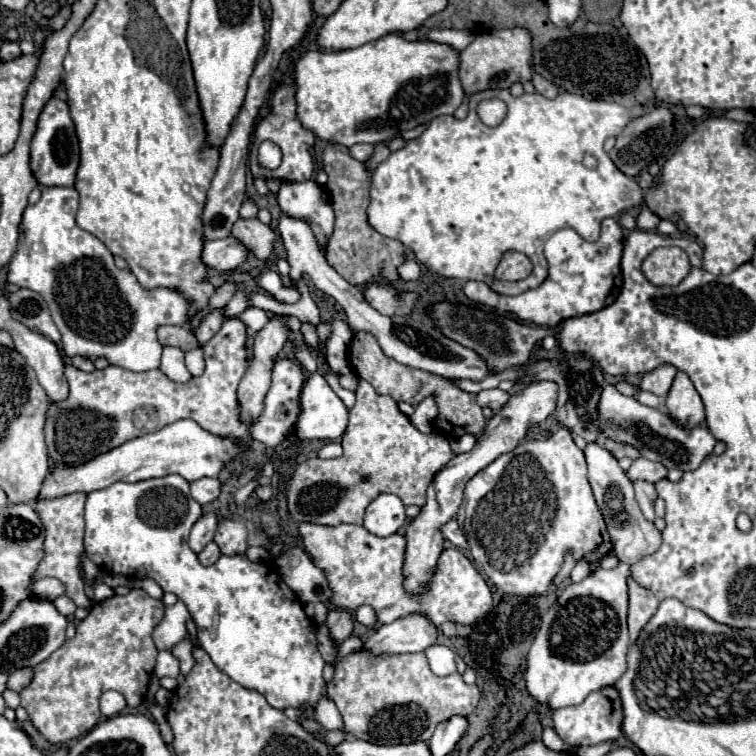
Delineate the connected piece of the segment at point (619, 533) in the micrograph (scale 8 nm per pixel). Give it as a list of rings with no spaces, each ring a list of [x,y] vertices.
[[[588,443],[588,447],[584,449],[584,455],[586,455],[586,463],[588,463],[588,481],[592,485],[598,509],[604,515],[606,529],[608,529],[610,541],[612,541],[612,549],[616,551],[618,559],[632,565],[634,561],[640,561],[642,557],[654,553],[662,541],[660,531],[654,527],[652,521],[644,519],[644,515],[636,503],[636,497],[634,497],[632,481],[620,469],[614,455],[608,453],[598,443]]]

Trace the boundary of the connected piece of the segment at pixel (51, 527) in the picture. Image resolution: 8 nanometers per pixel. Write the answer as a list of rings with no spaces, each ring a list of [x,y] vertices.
[[[72,493],[54,501],[38,501],[36,503],[36,513],[40,515],[44,529],[46,529],[46,539],[44,539],[44,559],[38,563],[36,573],[34,573],[34,581],[42,579],[42,577],[56,577],[66,585],[66,597],[70,597],[78,607],[86,607],[90,605],[90,599],[84,593],[84,581],[80,577],[80,557],[84,555],[84,501],[86,495],[84,493]]]

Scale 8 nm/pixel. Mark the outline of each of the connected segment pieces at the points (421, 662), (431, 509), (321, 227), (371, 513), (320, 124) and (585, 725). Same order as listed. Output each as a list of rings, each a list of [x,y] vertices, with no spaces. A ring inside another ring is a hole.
[[[358,651],[350,653],[346,661],[336,665],[334,677],[328,683],[328,697],[336,703],[338,711],[344,719],[344,729],[350,737],[364,739],[378,745],[398,745],[398,743],[416,743],[428,741],[438,723],[454,717],[454,715],[470,715],[478,705],[478,687],[466,685],[460,673],[438,677],[430,671],[424,653],[404,653],[404,655],[382,655],[374,657],[372,653]]]
[[[528,381],[524,389],[514,393],[510,401],[486,423],[484,433],[478,437],[472,451],[456,455],[450,459],[450,463],[434,477],[432,485],[428,487],[428,501],[422,507],[420,515],[412,519],[406,527],[406,553],[404,553],[404,591],[408,595],[422,595],[428,591],[430,579],[436,573],[438,557],[444,551],[444,537],[440,533],[440,527],[450,521],[458,507],[462,505],[462,493],[466,483],[484,467],[488,467],[496,457],[510,453],[528,433],[528,429],[544,419],[548,419],[556,409],[556,397],[558,397],[558,385],[554,381]]]
[[[284,181],[278,191],[278,205],[284,215],[306,221],[320,247],[326,249],[326,241],[334,227],[334,211],[330,205],[330,195],[316,181]]]
[[[390,493],[378,495],[368,507],[364,515],[364,527],[378,537],[388,537],[396,533],[406,523],[404,505],[400,497],[394,497]]]
[[[384,35],[346,51],[306,51],[296,61],[292,79],[296,85],[296,113],[302,127],[322,141],[346,147],[356,143],[388,143],[402,131],[430,123],[440,115],[452,115],[464,99],[458,81],[458,51],[434,41],[406,41],[400,35]]]
[[[612,689],[612,701],[604,695],[604,691],[594,691],[586,697],[584,703],[576,707],[562,707],[554,711],[554,729],[560,735],[560,739],[570,747],[588,747],[598,745],[610,739],[618,739],[622,735],[622,707],[618,693]]]

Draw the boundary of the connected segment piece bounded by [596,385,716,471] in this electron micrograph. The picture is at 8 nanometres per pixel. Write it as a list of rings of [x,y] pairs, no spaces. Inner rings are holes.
[[[606,385],[600,393],[598,401],[598,427],[600,435],[612,439],[622,445],[632,445],[640,451],[642,457],[650,461],[662,463],[666,469],[680,469],[680,471],[694,471],[702,465],[702,461],[712,453],[716,439],[708,431],[706,425],[694,429],[678,427],[666,413],[646,407],[638,403],[634,397],[624,397],[614,389],[614,385]]]

